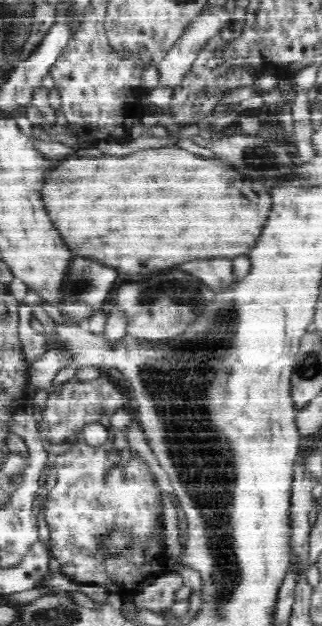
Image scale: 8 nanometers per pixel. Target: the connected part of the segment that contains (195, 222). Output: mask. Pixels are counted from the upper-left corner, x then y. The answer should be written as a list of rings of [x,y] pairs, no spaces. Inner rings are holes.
[[[174,146],[137,150],[127,156],[65,156],[43,176],[41,200],[73,254],[123,274],[149,274],[199,258],[239,256],[257,242],[271,204],[265,186],[253,184],[223,162],[211,162]]]

